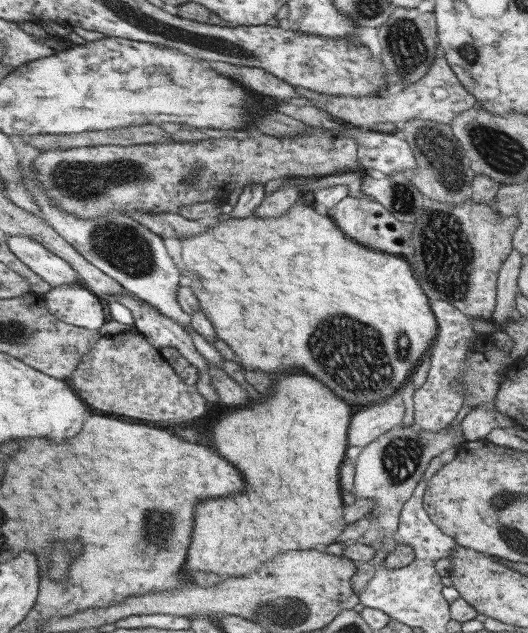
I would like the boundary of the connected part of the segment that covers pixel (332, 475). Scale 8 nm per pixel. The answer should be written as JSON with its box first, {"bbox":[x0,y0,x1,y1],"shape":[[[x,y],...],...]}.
{"bbox":[187,373,351,577],"shape":[[[279,373],[273,393],[253,405],[227,409],[209,425],[207,437],[213,449],[225,457],[243,477],[245,489],[237,497],[205,499],[197,503],[197,517],[193,523],[193,545],[189,545],[187,569],[209,571],[219,577],[239,577],[257,569],[269,557],[283,551],[323,549],[343,529],[343,509],[339,499],[337,467],[345,453],[345,431],[349,431],[351,409],[337,399],[323,383],[309,375]]]}

